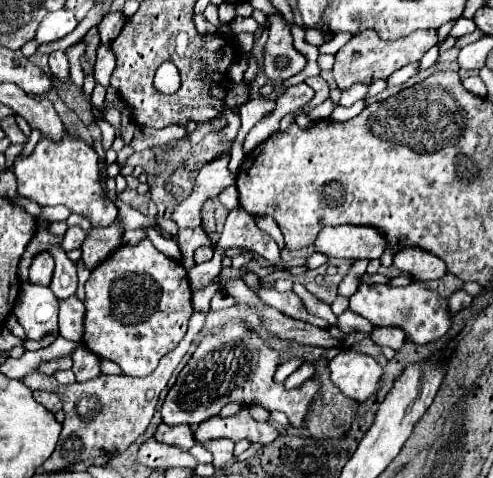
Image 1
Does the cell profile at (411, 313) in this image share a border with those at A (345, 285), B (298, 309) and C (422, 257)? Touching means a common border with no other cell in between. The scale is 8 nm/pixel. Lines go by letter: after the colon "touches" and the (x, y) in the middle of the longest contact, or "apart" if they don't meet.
A: touches (356, 290)
B: apart
C: touches (419, 281)

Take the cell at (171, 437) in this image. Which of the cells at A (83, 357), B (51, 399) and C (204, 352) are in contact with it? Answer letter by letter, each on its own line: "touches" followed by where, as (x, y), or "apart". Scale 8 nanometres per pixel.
A: apart
B: apart
C: touches (177, 424)

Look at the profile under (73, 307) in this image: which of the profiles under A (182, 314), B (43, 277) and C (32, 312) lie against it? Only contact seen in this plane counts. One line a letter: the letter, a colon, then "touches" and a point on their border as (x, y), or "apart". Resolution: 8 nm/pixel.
A: touches (83, 320)
B: apart
C: touches (57, 316)

